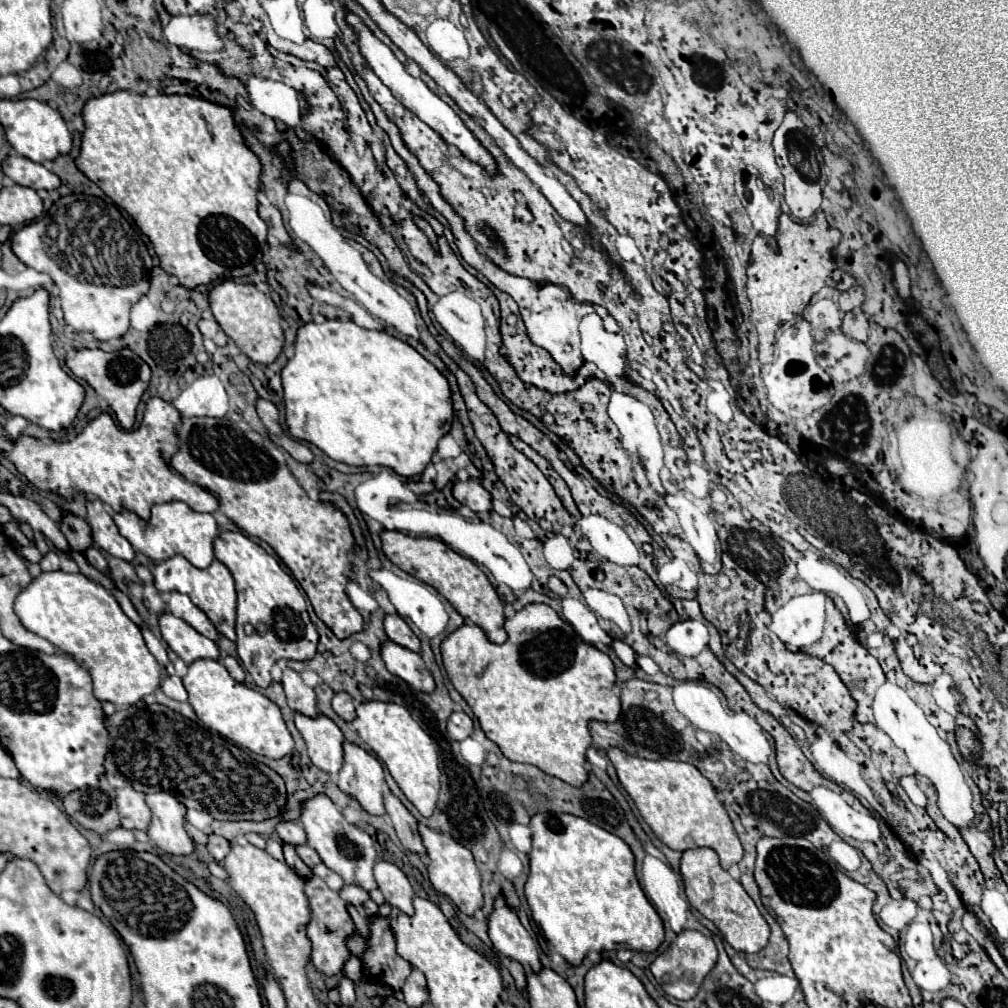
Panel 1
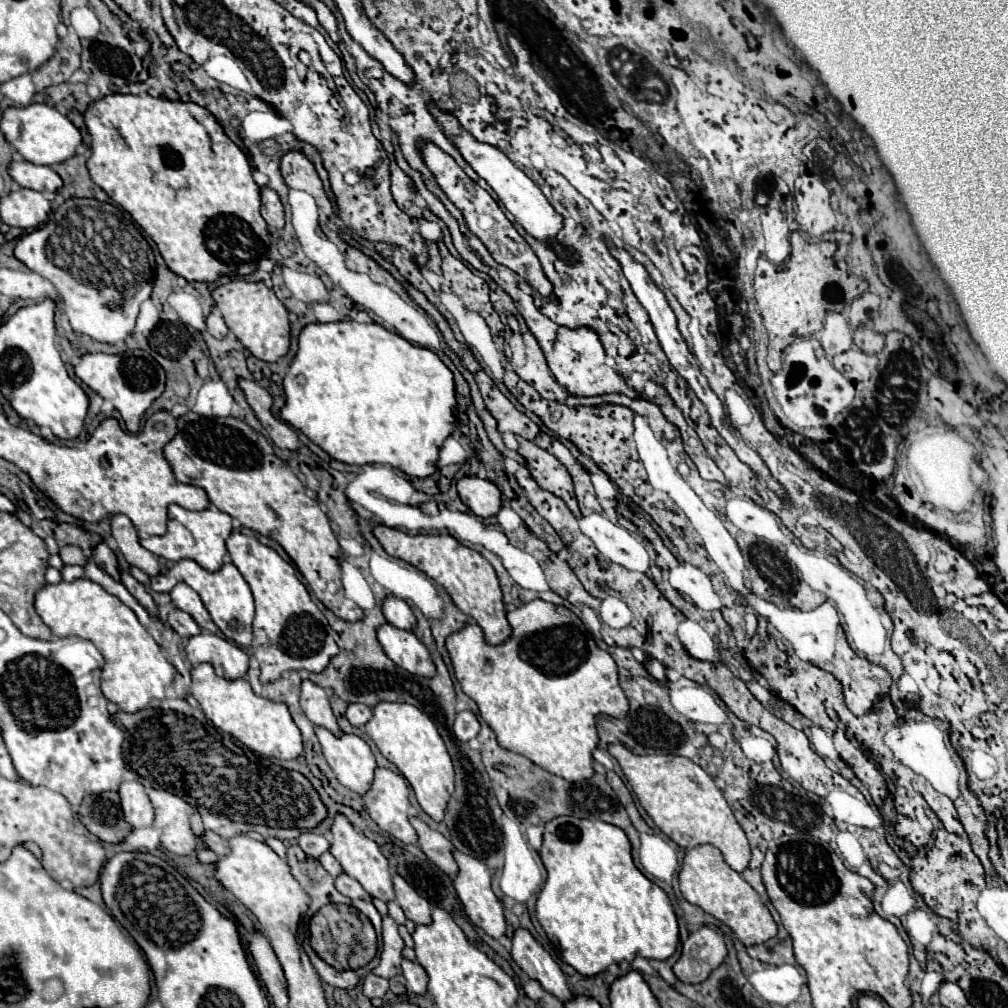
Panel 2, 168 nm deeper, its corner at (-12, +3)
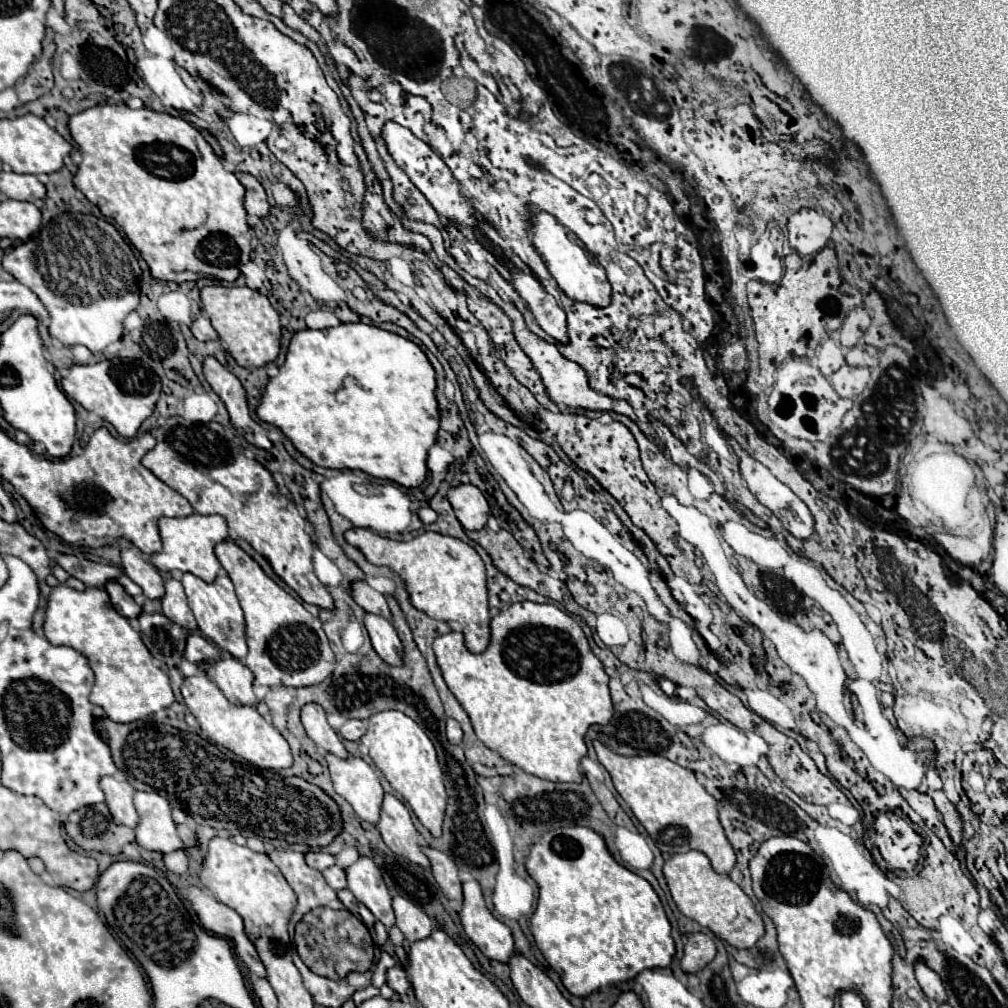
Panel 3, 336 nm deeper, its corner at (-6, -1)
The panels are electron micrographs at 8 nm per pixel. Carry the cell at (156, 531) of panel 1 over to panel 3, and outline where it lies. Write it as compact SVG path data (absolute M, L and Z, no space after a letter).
M190 514L186 518L162 518L158 522L160 528L160 538L162 538L162 552L152 554L150 562L160 570L160 572L192 572L194 576L202 578L204 582L212 582L218 572L220 572L220 562L214 556L214 546L222 540L228 538L228 526L226 520L218 514L212 516L202 516L202 514Z

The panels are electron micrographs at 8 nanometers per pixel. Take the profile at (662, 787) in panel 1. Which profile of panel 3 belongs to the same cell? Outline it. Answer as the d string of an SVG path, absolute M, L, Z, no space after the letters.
M594 740L592 744L600 764L610 772L616 792L646 828L658 850L668 854L688 850L704 852L710 858L714 872L718 874L728 874L730 868L734 868L736 856L720 826L716 800L702 788L692 770L682 768L664 756L620 756L616 752L610 752L598 740Z

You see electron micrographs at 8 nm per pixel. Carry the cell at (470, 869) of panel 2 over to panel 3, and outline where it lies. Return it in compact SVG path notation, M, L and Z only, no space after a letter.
M478 882L464 884L464 902L460 912L466 936L474 946L490 960L508 964L514 956L514 938L510 928L496 920L484 904L484 896Z

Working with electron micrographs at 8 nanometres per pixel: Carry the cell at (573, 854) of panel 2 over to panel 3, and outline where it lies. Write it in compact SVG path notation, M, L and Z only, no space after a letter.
M584 826L550 830L530 848L526 872L540 890L538 906L530 922L530 932L538 950L572 996L586 998L608 984L628 982L642 970L666 968L672 962L676 954L672 926L666 918L658 894L642 876L614 862L604 844L604 838L594 830Z

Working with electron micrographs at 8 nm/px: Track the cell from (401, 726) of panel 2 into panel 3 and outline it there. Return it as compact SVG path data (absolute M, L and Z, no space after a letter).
M384 710L368 718L368 730L360 742L368 746L370 758L376 764L376 768L386 776L390 786L410 804L412 812L422 822L422 826L428 828L432 836L442 836L446 790L434 744L424 734L424 730L398 710Z

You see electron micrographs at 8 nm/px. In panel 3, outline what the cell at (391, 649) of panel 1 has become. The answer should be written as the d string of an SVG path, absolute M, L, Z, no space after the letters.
M370 612L364 614L364 626L368 630L368 636L378 656L388 664L402 664L402 652L400 652L402 642L394 626L386 618L378 614L370 614Z

